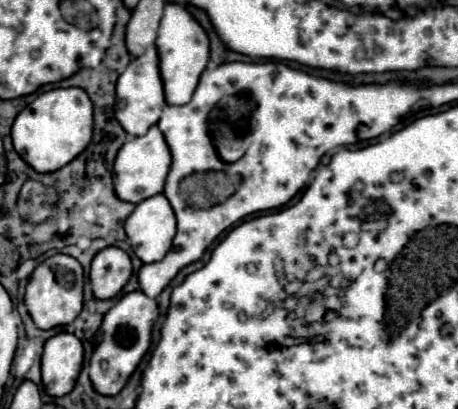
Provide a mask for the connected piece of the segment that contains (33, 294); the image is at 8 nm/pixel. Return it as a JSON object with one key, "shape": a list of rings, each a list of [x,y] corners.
{"shape":[[[56,253],[54,257],[40,263],[32,271],[30,281],[26,285],[26,295],[24,295],[24,303],[34,325],[38,329],[70,325],[82,311],[82,287],[84,287],[84,271],[74,257]]]}

